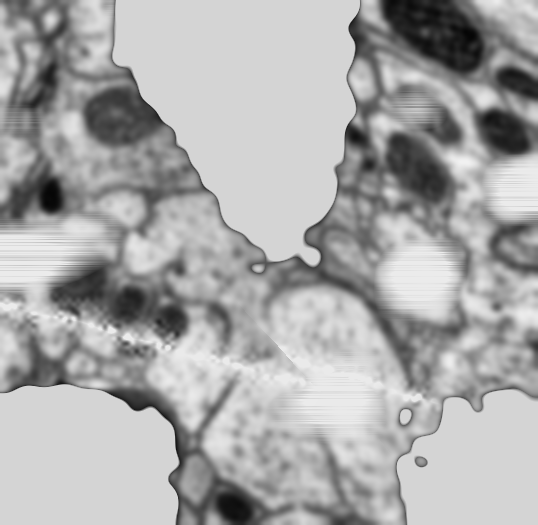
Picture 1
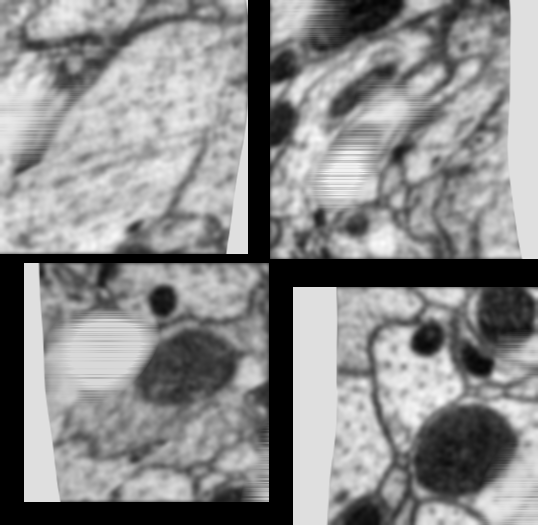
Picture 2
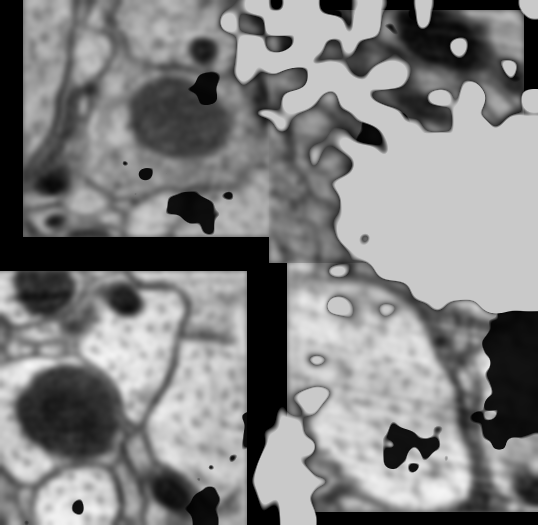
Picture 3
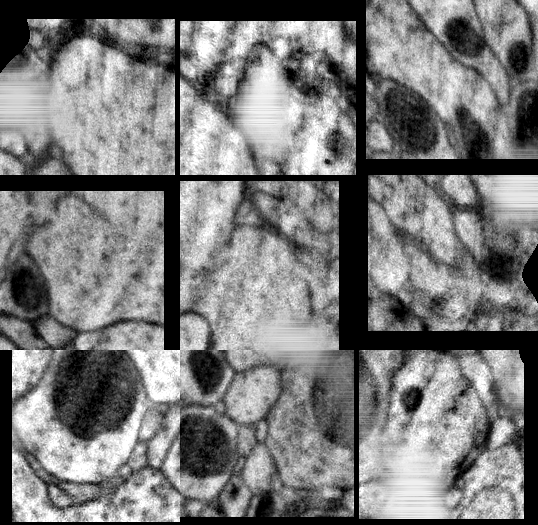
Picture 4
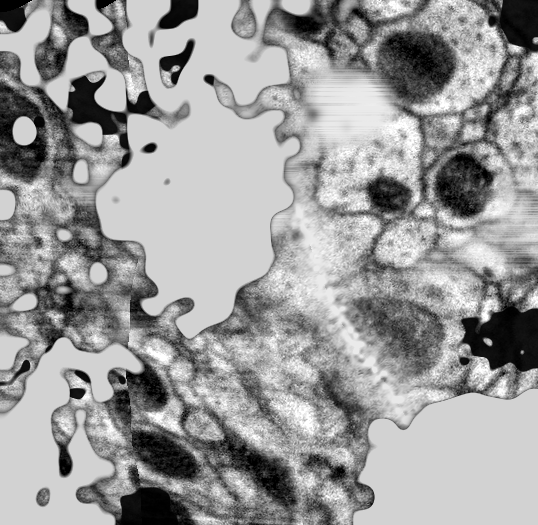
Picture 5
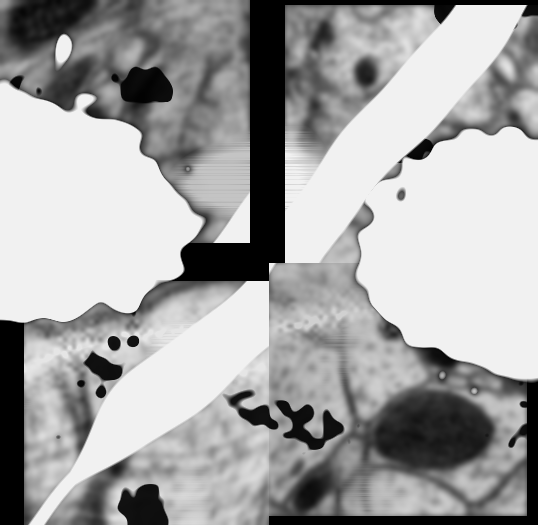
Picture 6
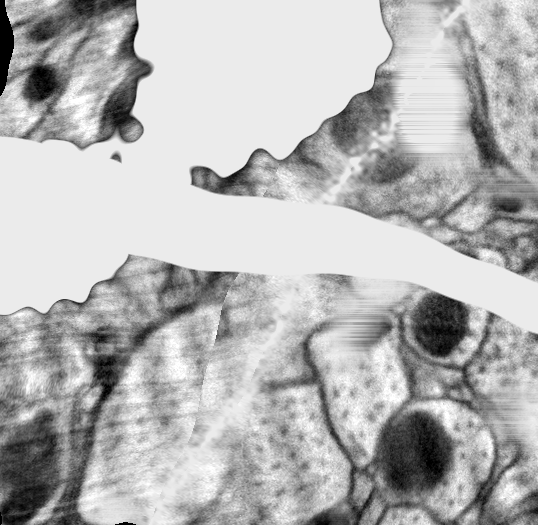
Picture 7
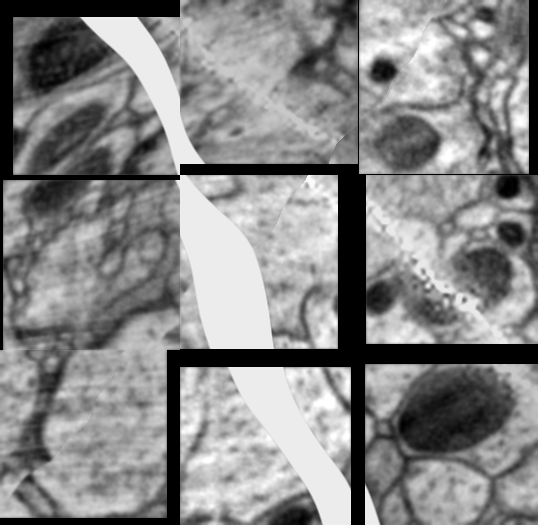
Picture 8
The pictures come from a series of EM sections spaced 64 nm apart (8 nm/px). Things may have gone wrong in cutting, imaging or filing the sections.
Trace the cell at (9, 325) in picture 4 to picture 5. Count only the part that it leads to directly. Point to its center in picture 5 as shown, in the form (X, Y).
(358, 29)

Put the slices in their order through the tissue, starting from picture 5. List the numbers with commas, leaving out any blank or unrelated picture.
5, 7, 4, 3, 2, 6, 1, 8

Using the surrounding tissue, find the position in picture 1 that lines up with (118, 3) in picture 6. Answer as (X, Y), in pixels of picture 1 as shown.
(365, 31)

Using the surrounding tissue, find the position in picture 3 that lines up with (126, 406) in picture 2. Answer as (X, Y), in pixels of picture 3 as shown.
(230, 148)

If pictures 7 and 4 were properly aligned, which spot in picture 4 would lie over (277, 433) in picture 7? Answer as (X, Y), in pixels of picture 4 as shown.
(137, 270)

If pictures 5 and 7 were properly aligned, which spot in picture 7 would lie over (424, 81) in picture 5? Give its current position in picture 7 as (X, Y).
(422, 435)

